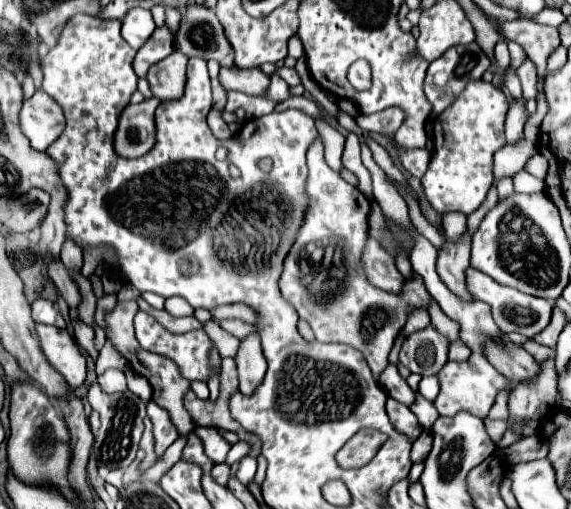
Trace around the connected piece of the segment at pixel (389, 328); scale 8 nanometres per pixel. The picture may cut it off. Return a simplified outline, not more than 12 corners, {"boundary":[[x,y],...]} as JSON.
{"boundary":[[308,148],[308,206],[282,296],[378,380],[422,278],[374,288],[366,196]]}

